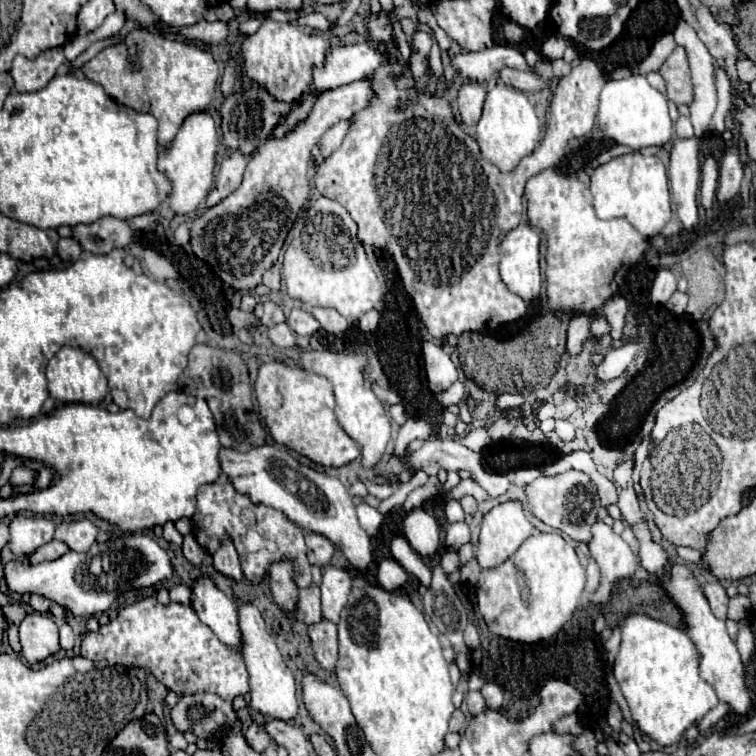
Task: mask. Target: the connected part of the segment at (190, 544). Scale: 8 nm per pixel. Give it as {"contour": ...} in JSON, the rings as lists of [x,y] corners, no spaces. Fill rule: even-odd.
{"contour":[[[186,535],[184,537],[184,545],[182,545],[182,551],[184,551],[184,557],[192,563],[192,565],[200,565],[202,559],[204,559],[204,549],[200,549],[200,545],[196,543],[194,535]]]}

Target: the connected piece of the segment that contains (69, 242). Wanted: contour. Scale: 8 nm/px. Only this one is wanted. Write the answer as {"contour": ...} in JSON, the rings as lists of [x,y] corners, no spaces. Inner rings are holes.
{"contour":[[[72,237],[62,239],[62,241],[58,243],[58,257],[60,257],[64,263],[76,261],[76,259],[80,257],[80,253],[82,253],[82,247],[80,247],[80,243],[78,243],[76,239],[72,239]]]}

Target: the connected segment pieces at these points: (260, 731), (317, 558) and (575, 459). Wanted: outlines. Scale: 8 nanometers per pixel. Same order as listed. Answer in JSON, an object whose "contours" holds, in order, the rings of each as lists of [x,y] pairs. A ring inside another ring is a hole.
{"contours":[[[[252,723],[246,731],[244,731],[244,739],[246,739],[246,743],[254,749],[254,751],[258,751],[258,753],[262,753],[268,745],[270,745],[270,737],[268,737],[268,733],[264,733],[264,727],[260,725],[260,723]]],[[[306,533],[306,545],[308,545],[308,561],[312,565],[320,565],[320,567],[330,563],[334,549],[336,549],[330,539],[326,539],[324,535],[318,535],[318,533]]],[[[570,451],[570,453],[562,455],[552,467],[548,467],[548,471],[550,471],[548,475],[562,473],[562,471],[568,471],[568,469],[578,469],[578,471],[584,471],[588,475],[596,473],[596,465],[594,465],[588,451]]]]}

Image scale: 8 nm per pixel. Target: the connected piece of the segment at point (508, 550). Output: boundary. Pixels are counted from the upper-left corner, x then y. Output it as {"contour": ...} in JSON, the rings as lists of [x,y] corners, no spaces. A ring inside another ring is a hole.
{"contour":[[[506,501],[490,509],[482,519],[478,563],[492,569],[516,553],[516,549],[536,533],[536,527],[524,515],[520,501]]]}

